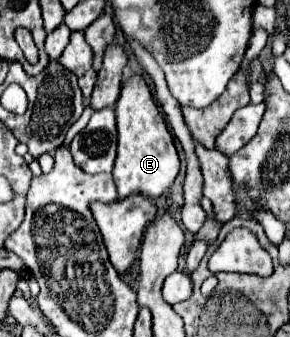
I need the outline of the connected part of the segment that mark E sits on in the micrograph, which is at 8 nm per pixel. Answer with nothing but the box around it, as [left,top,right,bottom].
[112,75,180,199]

